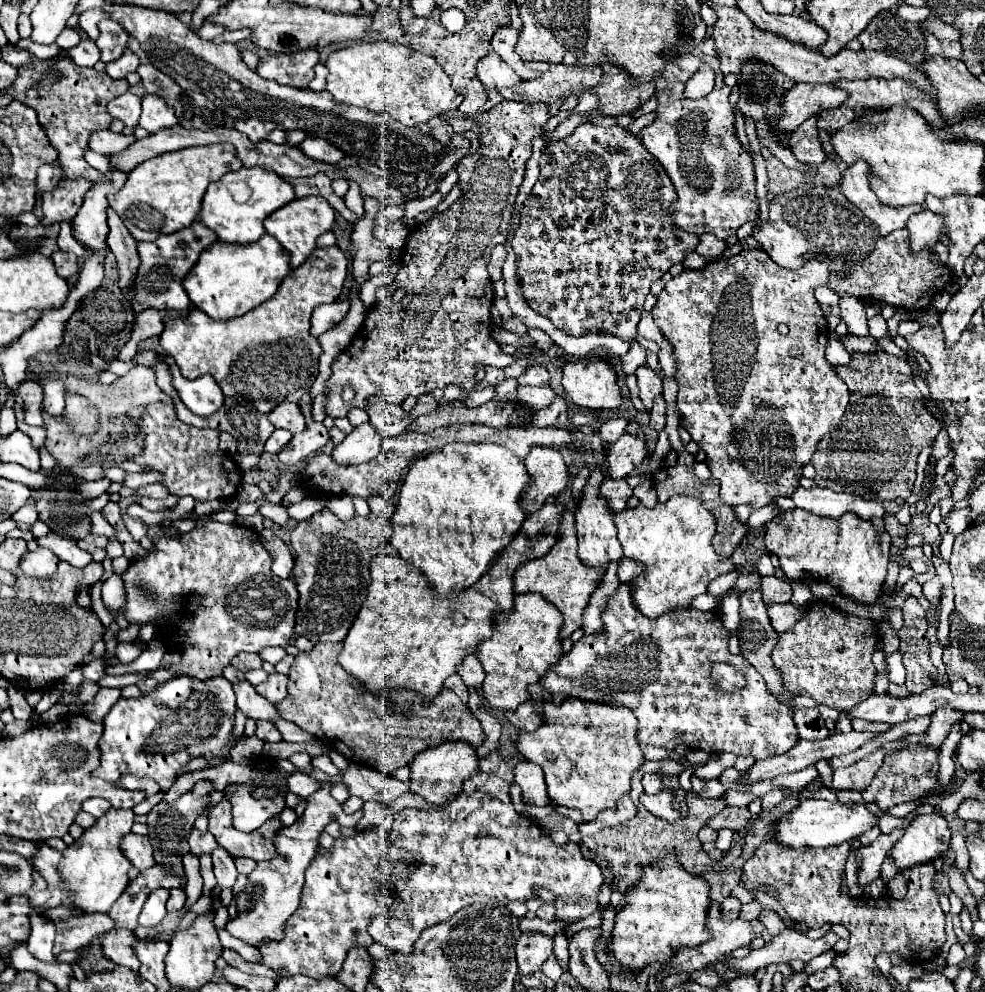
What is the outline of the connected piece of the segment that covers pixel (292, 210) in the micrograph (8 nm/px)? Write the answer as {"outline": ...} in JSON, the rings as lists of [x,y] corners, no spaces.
{"outline":[[[306,197],[306,199],[294,199],[286,207],[280,207],[268,219],[264,221],[264,229],[268,235],[272,235],[288,253],[290,253],[290,267],[298,269],[316,249],[316,239],[330,231],[334,225],[334,209],[318,197]]]}

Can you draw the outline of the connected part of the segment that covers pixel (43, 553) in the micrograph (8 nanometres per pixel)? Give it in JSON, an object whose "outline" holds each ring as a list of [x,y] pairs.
{"outline":[[[38,547],[36,551],[28,551],[20,563],[22,571],[30,577],[50,577],[56,573],[56,565],[58,565],[58,557],[44,547]]]}

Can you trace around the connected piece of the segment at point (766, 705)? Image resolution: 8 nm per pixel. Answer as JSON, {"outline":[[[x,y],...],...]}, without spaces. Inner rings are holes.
{"outline":[[[620,583],[620,587],[608,597],[604,613],[602,613],[602,631],[596,635],[584,635],[580,641],[576,641],[572,645],[572,651],[568,655],[562,655],[558,665],[554,665],[546,677],[540,681],[542,687],[546,687],[550,693],[560,693],[560,695],[568,695],[568,697],[576,697],[576,699],[584,699],[584,701],[594,701],[594,703],[602,703],[602,705],[612,705],[612,707],[630,707],[632,713],[638,719],[638,741],[648,743],[648,745],[656,745],[656,747],[664,747],[664,749],[674,749],[674,745],[678,743],[686,743],[690,749],[700,749],[706,753],[734,753],[734,755],[744,755],[744,757],[754,757],[754,759],[766,759],[772,755],[782,755],[786,751],[790,751],[798,741],[798,729],[792,721],[792,709],[788,709],[786,705],[778,703],[770,691],[766,691],[766,683],[762,679],[762,675],[742,657],[742,655],[732,655],[728,651],[728,639],[730,639],[730,631],[722,625],[718,613],[714,611],[698,611],[692,607],[678,607],[672,613],[660,615],[656,619],[646,619],[640,611],[636,611],[632,599],[630,599],[630,585],[628,583]],[[716,661],[724,661],[724,663],[734,663],[744,675],[746,675],[746,687],[742,691],[738,691],[736,695],[718,695],[718,691],[714,691],[714,687],[710,687],[710,663]]]}

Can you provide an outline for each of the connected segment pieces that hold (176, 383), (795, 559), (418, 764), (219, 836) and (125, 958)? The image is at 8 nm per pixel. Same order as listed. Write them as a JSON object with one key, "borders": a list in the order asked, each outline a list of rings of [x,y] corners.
{"borders":[[[[172,365],[170,373],[172,373],[172,387],[178,391],[182,403],[192,413],[212,415],[224,403],[222,389],[218,387],[218,383],[214,383],[214,379],[210,379],[210,375],[204,375],[204,377],[190,381],[190,379],[180,375],[178,365]]],[[[802,509],[784,511],[780,521],[766,523],[764,543],[768,551],[780,559],[780,569],[790,579],[818,579],[834,585],[840,595],[874,605],[882,593],[886,579],[886,565],[890,557],[890,535],[874,531],[856,515],[842,515],[840,519],[812,515]]],[[[442,743],[438,747],[426,749],[414,757],[410,763],[410,791],[424,797],[432,805],[450,803],[458,791],[462,791],[462,781],[478,771],[478,755],[468,743]]],[[[226,799],[216,805],[210,815],[208,831],[216,837],[216,841],[232,855],[232,857],[250,857],[254,861],[266,861],[274,857],[274,835],[282,829],[280,819],[270,819],[258,831],[242,833],[232,825],[230,803]]],[[[150,867],[146,871],[142,871],[134,881],[128,883],[128,887],[124,889],[122,897],[118,897],[118,901],[110,907],[108,915],[110,919],[114,921],[114,927],[106,933],[106,939],[104,939],[104,955],[114,961],[116,965],[124,965],[124,967],[130,967],[134,971],[138,971],[138,957],[134,953],[134,941],[136,941],[136,933],[134,929],[138,927],[138,915],[146,903],[146,897],[160,889],[160,887],[166,887],[166,889],[174,889],[174,887],[180,887],[180,879],[176,875],[172,875],[172,867]]]]}

